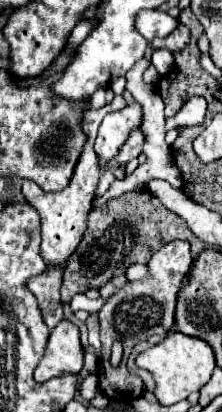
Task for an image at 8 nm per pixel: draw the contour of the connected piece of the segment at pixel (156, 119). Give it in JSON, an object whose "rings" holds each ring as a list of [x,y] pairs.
{"rings":[[[145,58],[139,60],[125,75],[126,78],[126,90],[128,90],[133,96],[134,100],[142,106],[143,118],[142,124],[139,130],[145,135],[144,140],[144,154],[148,156],[146,164],[141,164],[136,168],[134,174],[128,175],[123,180],[116,179],[106,193],[98,198],[98,202],[94,204],[96,208],[106,204],[108,200],[119,197],[120,195],[130,192],[133,189],[141,185],[146,185],[150,180],[162,179],[166,182],[170,182],[174,188],[180,188],[182,186],[182,176],[180,176],[180,170],[176,168],[174,164],[174,158],[172,158],[172,152],[170,152],[170,146],[165,142],[165,115],[164,115],[164,102],[160,98],[159,92],[154,86],[146,84],[142,79],[144,70],[151,64],[151,60]]]}

